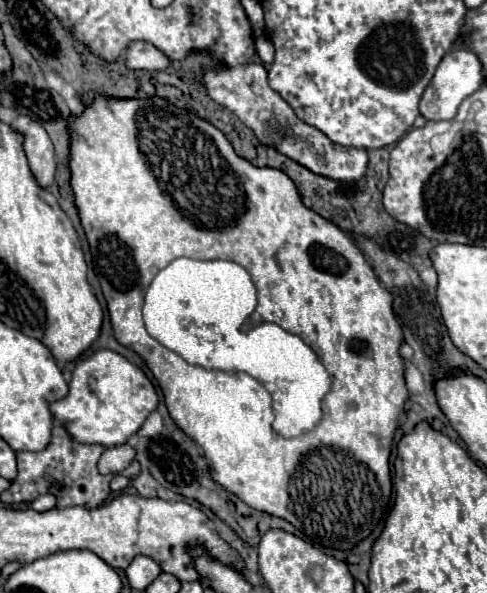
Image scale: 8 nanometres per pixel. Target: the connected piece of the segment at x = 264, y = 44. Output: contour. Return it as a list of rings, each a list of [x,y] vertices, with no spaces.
[[[267,36],[257,38],[257,52],[259,52],[259,56],[261,56],[261,60],[263,60],[265,64],[271,64],[271,62],[273,62],[275,50],[273,50],[273,44],[271,44],[271,40],[269,40]]]

